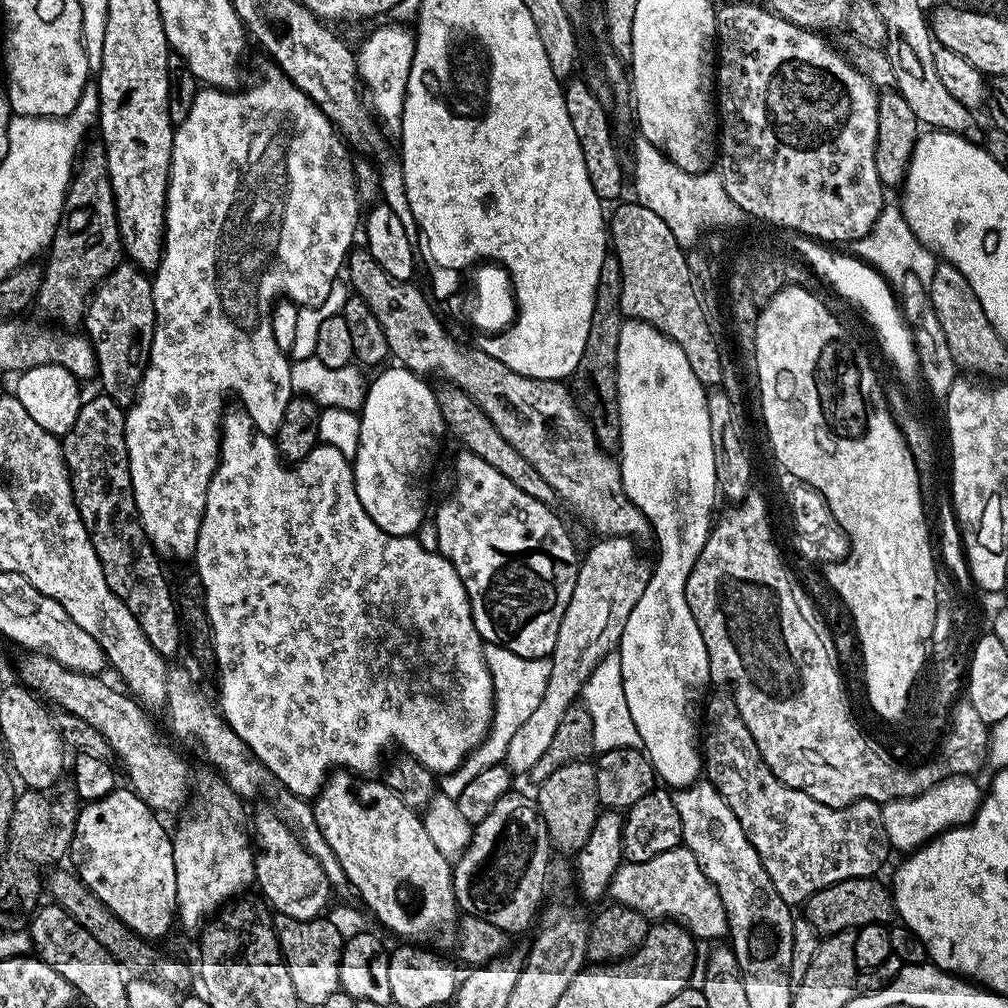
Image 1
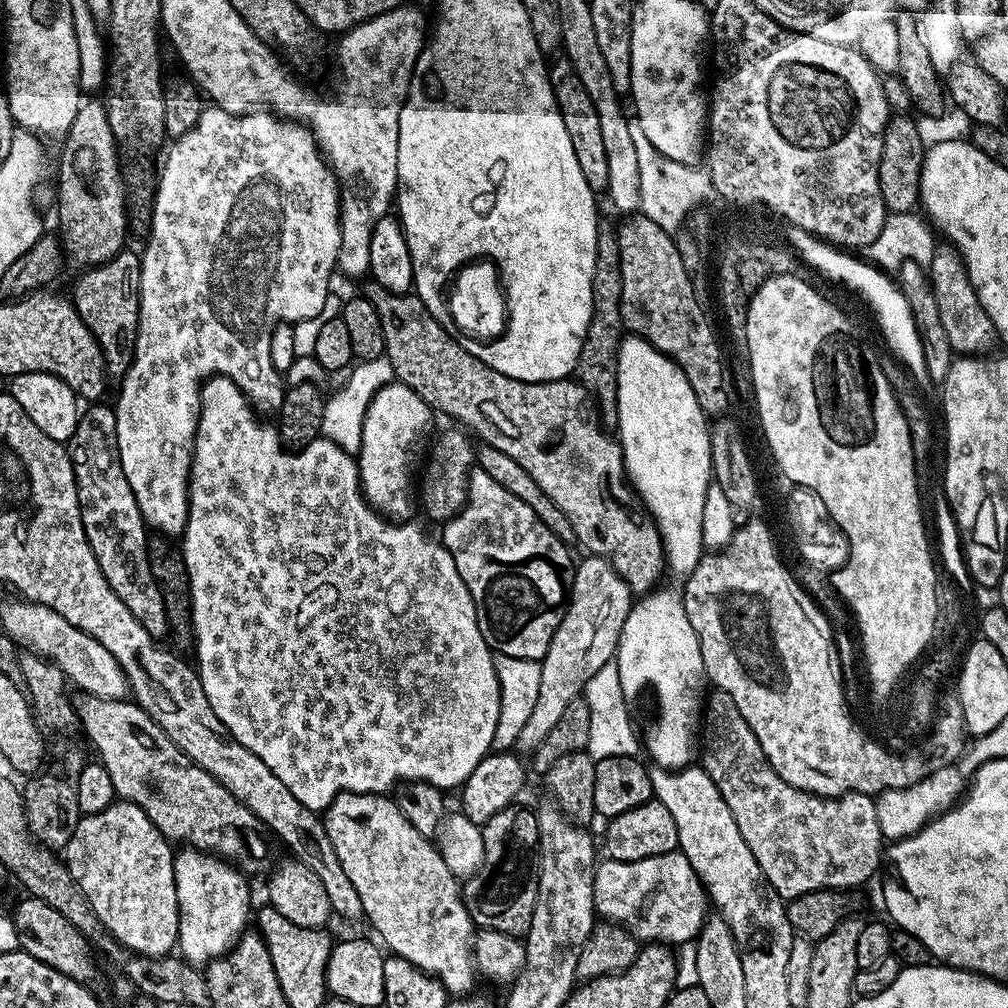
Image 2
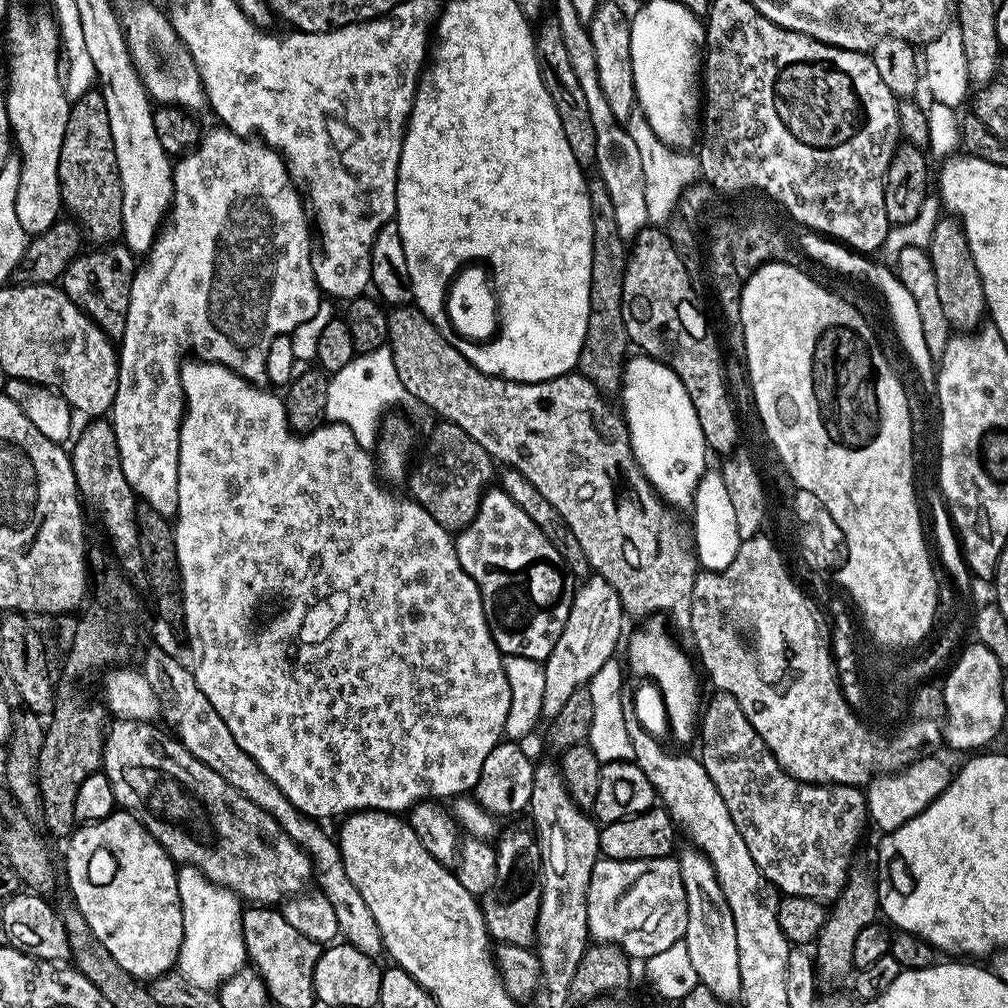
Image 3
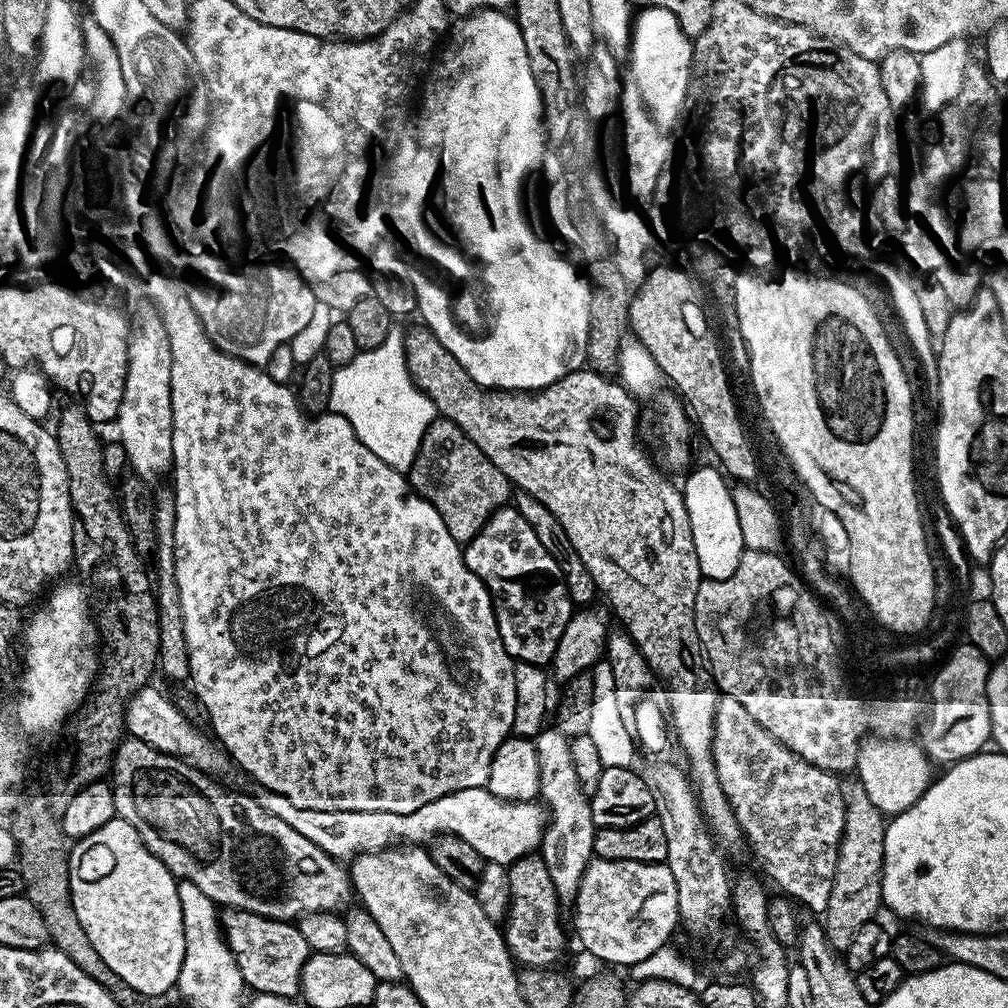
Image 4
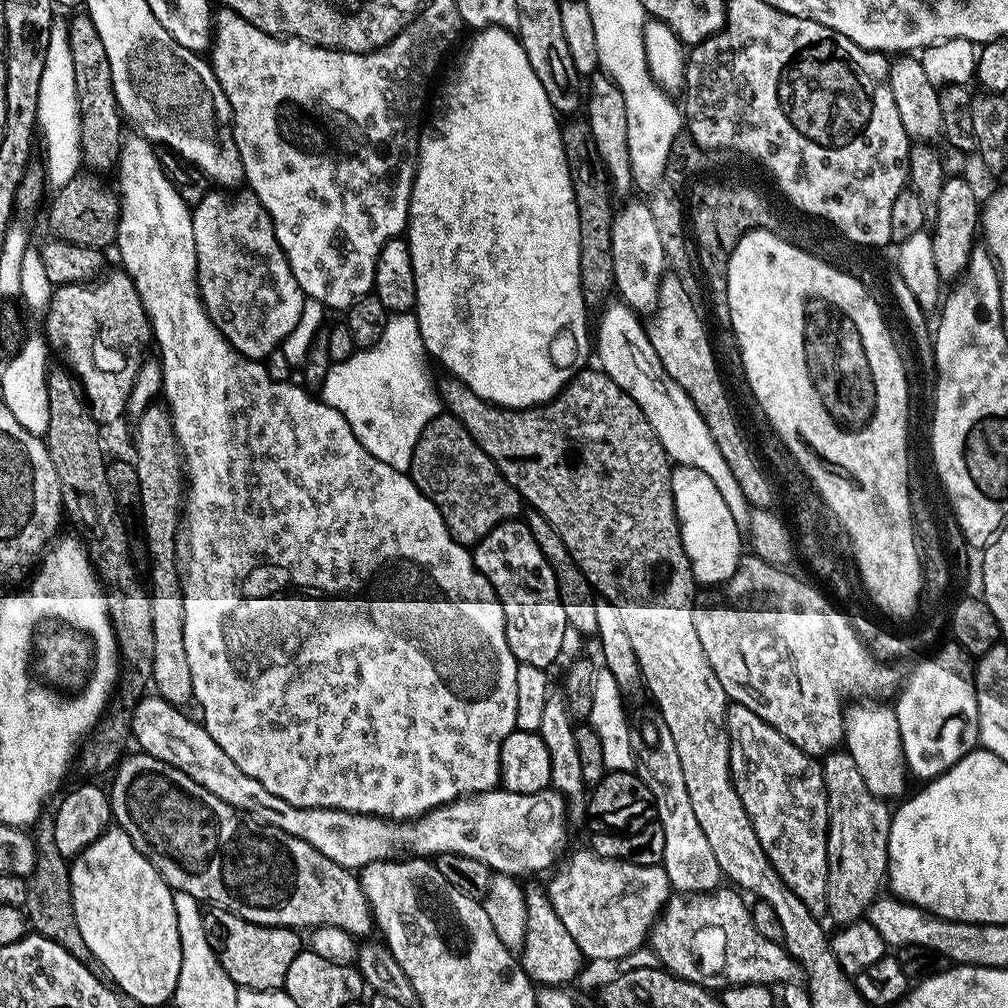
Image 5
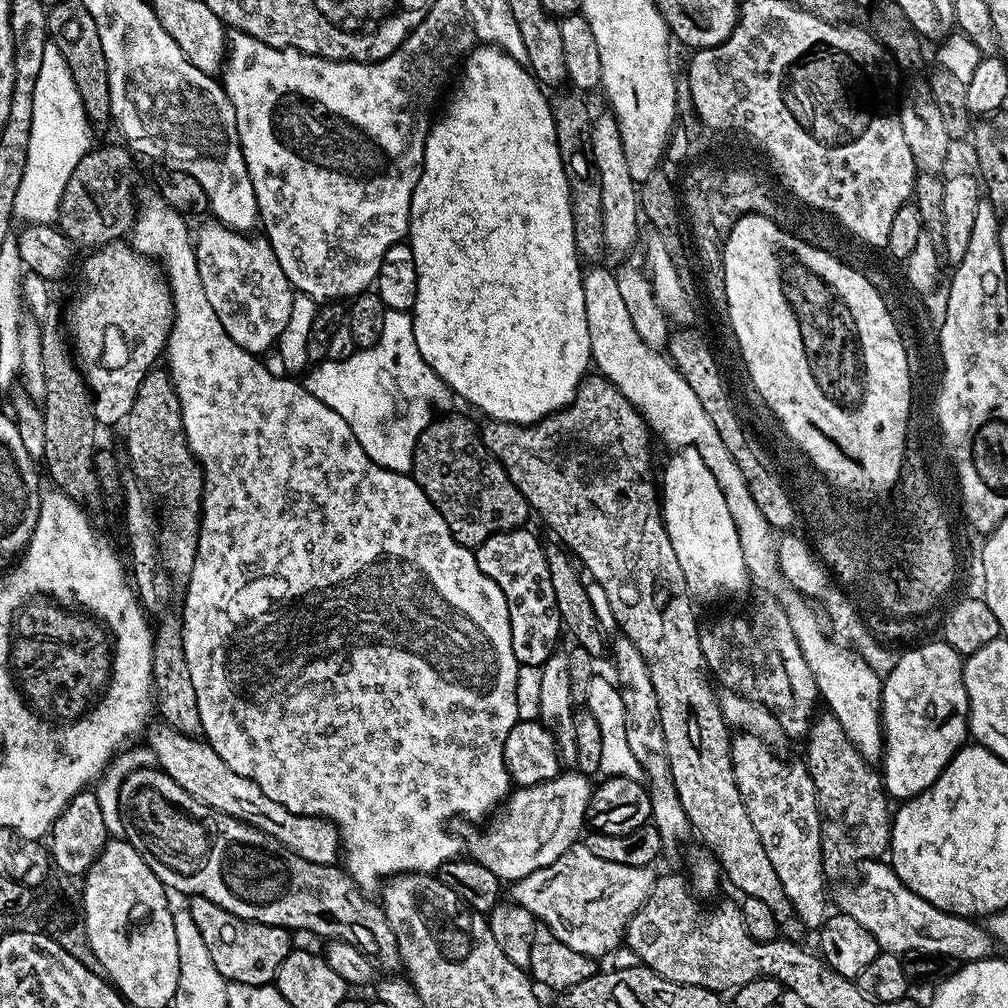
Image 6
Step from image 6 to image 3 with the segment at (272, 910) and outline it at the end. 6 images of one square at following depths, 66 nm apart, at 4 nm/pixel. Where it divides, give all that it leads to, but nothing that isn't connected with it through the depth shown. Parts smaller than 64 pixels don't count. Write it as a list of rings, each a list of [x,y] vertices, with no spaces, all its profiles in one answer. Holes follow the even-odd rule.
[[[119,718],[107,725],[102,771],[110,778],[117,805],[138,818],[177,865],[197,868],[206,878],[229,888],[249,905],[280,906],[285,900],[301,895],[314,880],[311,858],[285,834],[273,816],[266,814],[266,810],[254,806],[254,802],[234,790],[222,774],[210,770],[210,766],[187,752],[179,740],[156,726],[147,720]]]

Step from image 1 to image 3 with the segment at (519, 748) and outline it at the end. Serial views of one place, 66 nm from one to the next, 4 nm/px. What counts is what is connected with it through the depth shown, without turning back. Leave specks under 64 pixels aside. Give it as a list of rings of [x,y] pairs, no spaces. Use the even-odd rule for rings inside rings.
[[[592,574],[577,587],[572,594],[570,618],[566,618],[566,626],[562,634],[558,634],[558,642],[554,642],[554,650],[542,662],[546,674],[546,694],[542,694],[542,717],[551,718],[566,706],[570,694],[574,690],[587,686],[606,666],[608,660],[617,655],[616,647],[621,647],[626,613],[614,586],[598,575]]]

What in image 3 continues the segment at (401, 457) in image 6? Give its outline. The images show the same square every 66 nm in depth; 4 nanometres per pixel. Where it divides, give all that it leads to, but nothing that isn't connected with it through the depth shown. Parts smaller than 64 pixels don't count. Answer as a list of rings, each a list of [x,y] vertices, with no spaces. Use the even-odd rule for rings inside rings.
[[[384,345],[376,351],[355,355],[342,370],[331,375],[325,419],[329,423],[345,425],[359,445],[370,450],[375,447],[379,437],[382,417],[385,415],[384,407],[404,395],[404,388],[398,382],[398,374],[394,370],[392,350]]]

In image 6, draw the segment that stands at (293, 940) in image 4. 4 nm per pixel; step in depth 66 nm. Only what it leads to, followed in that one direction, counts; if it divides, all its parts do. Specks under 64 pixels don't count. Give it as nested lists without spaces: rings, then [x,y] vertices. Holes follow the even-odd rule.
[[[191,897],[186,906],[194,926],[202,933],[202,942],[210,950],[210,959],[214,962],[218,974],[234,984],[272,984],[278,974],[278,966],[293,951],[293,933],[286,928],[273,924],[259,924],[253,920],[243,920],[210,902],[210,898]]]

